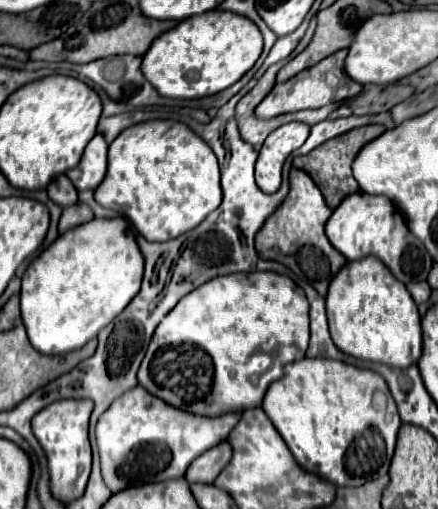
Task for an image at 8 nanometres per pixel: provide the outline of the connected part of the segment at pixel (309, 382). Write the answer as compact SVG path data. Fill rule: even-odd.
M301 358L299 362L287 364L283 378L275 380L269 386L261 408L265 410L277 432L283 436L299 466L307 472L319 474L337 486L361 486L387 474L401 418L383 376L379 376L377 372L361 370L353 364L331 358Z

